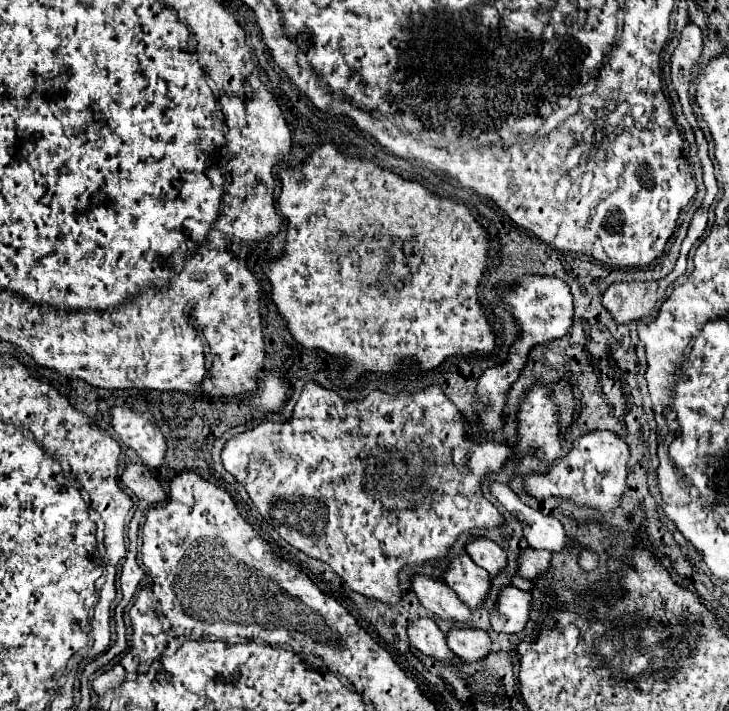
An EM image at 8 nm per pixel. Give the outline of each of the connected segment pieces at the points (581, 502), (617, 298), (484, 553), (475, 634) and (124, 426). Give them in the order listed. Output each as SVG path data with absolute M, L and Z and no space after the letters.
M593 431L575 439L573 449L567 453L567 457L559 459L547 475L527 477L525 489L537 499L557 497L557 499L573 501L579 507L599 509L601 513L609 513L619 507L625 495L627 459L629 459L629 449L615 433Z
M685 241L685 253L681 253L679 261L676 261L675 269L671 275L659 281L641 281L641 283L613 283L605 293L603 293L603 307L611 313L617 325L627 325L631 321L649 317L657 301L665 295L667 287L679 279L686 272L689 247L693 241Z
M473 539L467 543L467 553L471 555L471 559L483 567L487 573L491 573L491 577L497 577L499 573L505 571L507 567L507 555L505 551L495 545L489 539Z
M451 629L447 643L465 663L477 663L491 651L491 637L479 629Z
M113 407L111 417L113 429L121 437L121 441L139 455L143 465L157 473L163 465L167 447L155 419L149 413L141 415L127 407Z

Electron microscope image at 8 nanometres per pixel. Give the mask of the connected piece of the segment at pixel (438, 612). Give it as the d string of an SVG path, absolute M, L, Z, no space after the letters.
M415 575L413 591L419 597L421 605L435 617L449 619L461 625L467 625L471 621L471 611L465 609L465 605L459 601L453 589L449 589L445 583L431 579L431 577Z

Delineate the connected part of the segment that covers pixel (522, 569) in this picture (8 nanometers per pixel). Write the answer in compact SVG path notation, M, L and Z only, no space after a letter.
M525 549L523 555L519 557L519 573L513 579L513 585L523 589L523 591L531 591L533 583L549 573L551 567L551 553L549 551L537 551L537 549Z

